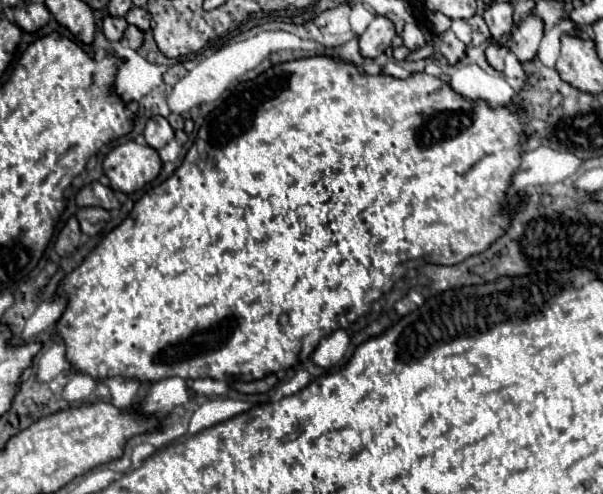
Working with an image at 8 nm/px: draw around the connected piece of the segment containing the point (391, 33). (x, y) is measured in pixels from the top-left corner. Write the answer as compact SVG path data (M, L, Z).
M375 17L367 31L359 37L359 53L367 59L375 59L391 45L391 39L395 37L395 25L385 17Z

